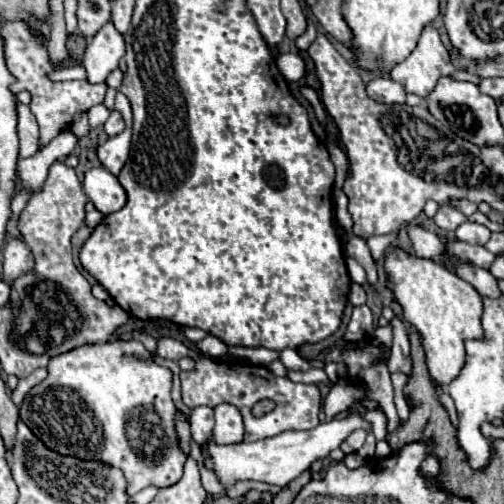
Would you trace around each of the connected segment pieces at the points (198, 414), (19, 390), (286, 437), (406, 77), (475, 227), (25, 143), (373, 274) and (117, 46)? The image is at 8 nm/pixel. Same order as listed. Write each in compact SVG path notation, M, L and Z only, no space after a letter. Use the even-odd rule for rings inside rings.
M197 406L191 410L191 434L197 444L203 444L213 430L213 408Z
M38 368L25 378L19 380L18 385L14 391L12 391L12 400L15 404L20 405L27 395L27 392L43 381L47 377L46 368Z
M359 414L343 418L343 420L323 422L315 426L313 430L305 430L305 432L291 430L291 432L277 434L273 438L265 438L259 442L239 442L239 444L223 446L223 444L217 444L213 438L209 438L201 452L203 452L205 468L217 474L223 488L231 488L239 480L257 480L257 482L267 482L267 484L283 488L293 478L297 478L303 470L307 470L313 464L313 460L327 458L329 452L339 448L339 444L357 428L369 430L369 424Z
M429 24L423 28L417 48L403 62L395 64L389 76L399 82L407 92L417 96L429 94L437 84L441 74L453 74L451 58L443 42L439 40L439 32Z
M465 222L461 224L457 230L455 230L455 238L461 240L461 242L467 242L467 244L487 244L489 240L489 230L481 224L473 224L473 222Z
M17 104L17 114L19 114L19 140L21 140L21 156L33 156L39 150L39 126L37 120L33 118L31 110L23 104Z
M355 234L349 236L347 242L345 242L345 254L347 254L349 258L357 260L357 262L365 268L369 284L375 284L375 282L377 282L377 268L375 268L375 262L373 262L373 258L371 258L371 254L369 254L369 248L367 248L367 244L365 244L363 238L359 238L359 236L355 236Z
M109 20L89 42L83 66L87 70L89 82L105 82L105 76L117 68L119 60L125 56L123 36L117 32L113 22Z

